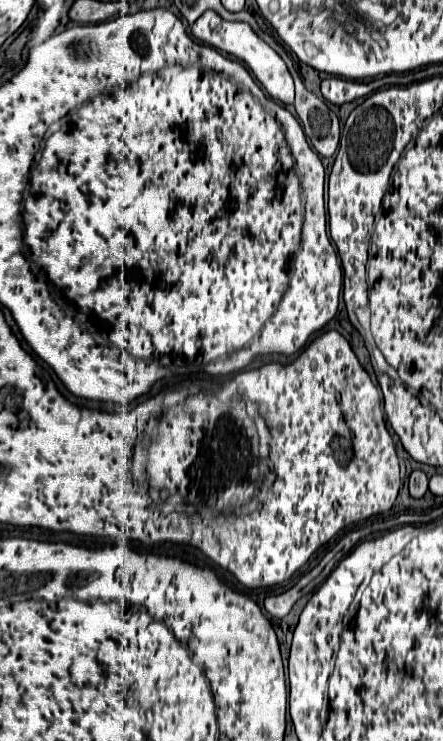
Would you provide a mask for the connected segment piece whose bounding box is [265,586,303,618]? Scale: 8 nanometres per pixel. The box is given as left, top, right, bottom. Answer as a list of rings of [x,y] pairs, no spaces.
[[[293,586],[293,588],[289,588],[289,590],[283,592],[283,594],[267,596],[267,598],[265,598],[265,610],[267,610],[269,616],[273,616],[273,618],[283,618],[283,616],[289,614],[291,606],[299,600],[301,594],[303,594],[303,592],[301,592],[297,586]]]

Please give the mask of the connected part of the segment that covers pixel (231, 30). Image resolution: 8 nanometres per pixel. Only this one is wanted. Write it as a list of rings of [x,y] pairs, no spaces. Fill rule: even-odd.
[[[207,10],[193,26],[191,26],[191,32],[193,36],[207,44],[207,46],[213,46],[215,50],[221,50],[229,56],[235,56],[239,62],[243,62],[253,74],[255,74],[255,80],[261,84],[261,88],[273,98],[273,100],[279,100],[283,104],[293,104],[293,78],[285,66],[285,62],[281,60],[281,56],[269,46],[265,44],[253,30],[249,24],[245,22],[225,22],[221,20],[219,14],[215,14],[213,10]]]

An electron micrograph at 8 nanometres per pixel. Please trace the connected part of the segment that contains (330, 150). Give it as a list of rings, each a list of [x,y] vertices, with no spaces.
[[[303,84],[295,86],[295,112],[303,132],[319,156],[333,156],[339,144],[337,114]]]

